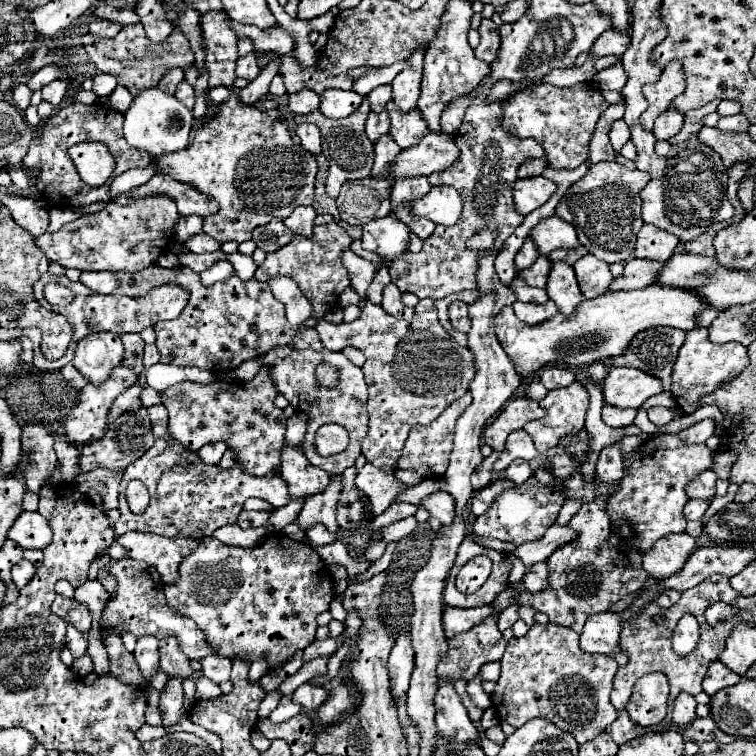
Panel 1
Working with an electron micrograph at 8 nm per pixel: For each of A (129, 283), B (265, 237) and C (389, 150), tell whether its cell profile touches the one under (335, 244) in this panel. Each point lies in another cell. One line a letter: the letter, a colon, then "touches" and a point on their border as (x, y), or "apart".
A: touches (258, 280)
B: touches (282, 246)
C: apart

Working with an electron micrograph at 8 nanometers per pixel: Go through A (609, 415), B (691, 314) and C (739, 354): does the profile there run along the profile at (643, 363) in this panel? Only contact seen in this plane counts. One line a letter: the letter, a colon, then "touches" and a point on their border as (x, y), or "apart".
A: apart
B: touches (643, 331)
C: touches (674, 361)

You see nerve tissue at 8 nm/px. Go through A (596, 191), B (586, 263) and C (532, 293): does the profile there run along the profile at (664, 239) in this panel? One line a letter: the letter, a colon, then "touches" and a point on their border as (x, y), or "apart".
A: touches (636, 238)
B: apart
C: apart

